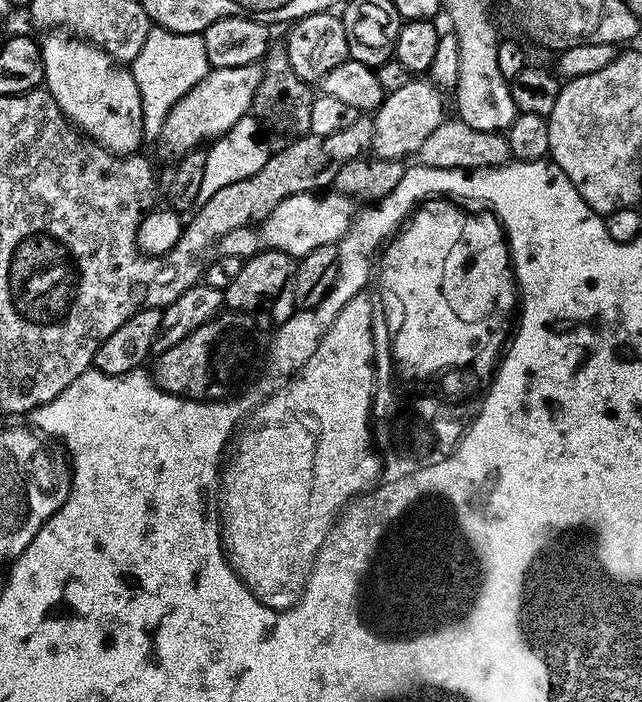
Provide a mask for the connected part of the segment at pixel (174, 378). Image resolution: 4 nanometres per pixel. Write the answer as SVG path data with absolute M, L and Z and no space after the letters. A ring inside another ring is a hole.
M225 311L206 326L202 326L202 330L194 330L194 334L178 342L178 346L159 353L154 360L156 387L171 396L179 396L182 400L197 400L199 404L223 404L249 391L264 374L270 347L269 333L264 333L256 320L259 319L255 315L246 312Z

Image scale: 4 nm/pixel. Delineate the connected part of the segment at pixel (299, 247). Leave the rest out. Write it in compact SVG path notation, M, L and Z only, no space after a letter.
M309 194L286 198L262 226L265 245L287 256L303 258L319 247L339 245L354 221L353 201L339 194Z

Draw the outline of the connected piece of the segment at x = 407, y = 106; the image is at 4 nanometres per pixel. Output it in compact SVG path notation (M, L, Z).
M413 80L401 90L389 93L373 119L375 126L371 151L373 157L377 160L392 161L406 160L410 155L412 157L417 155L426 139L445 122L446 113L442 96L441 89L428 80L425 82Z

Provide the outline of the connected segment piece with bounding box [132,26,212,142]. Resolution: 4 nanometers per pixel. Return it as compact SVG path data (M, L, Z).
M159 26L147 36L146 46L132 65L143 100L143 130L147 141L159 141L169 112L212 71L203 35L178 35Z

